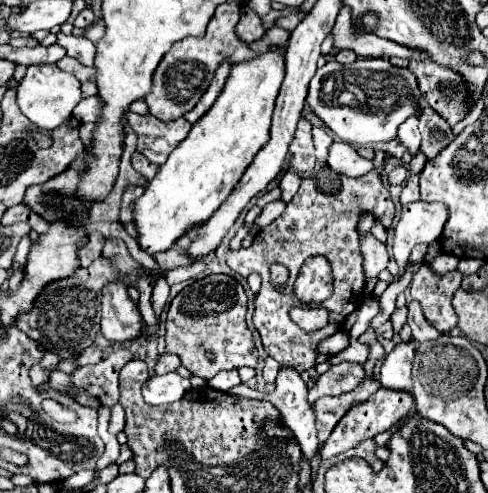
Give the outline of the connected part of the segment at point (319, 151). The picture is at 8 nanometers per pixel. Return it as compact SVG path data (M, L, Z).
M312 127L312 141L314 141L314 147L316 147L316 159L326 161L328 147L332 145L332 137L320 127Z

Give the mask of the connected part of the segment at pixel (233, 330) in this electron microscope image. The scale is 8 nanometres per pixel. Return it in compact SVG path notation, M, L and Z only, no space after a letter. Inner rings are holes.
M208 275L182 289L168 309L166 351L180 355L182 365L206 381L222 369L256 367L258 353L246 325L246 293L242 285L228 275ZM206 351L212 351L216 359L208 361Z

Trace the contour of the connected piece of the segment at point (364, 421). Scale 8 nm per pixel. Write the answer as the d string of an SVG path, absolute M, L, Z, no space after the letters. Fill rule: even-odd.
M380 387L370 399L366 399L364 403L354 405L340 419L340 423L334 427L332 435L326 439L326 443L320 449L322 459L330 459L330 457L334 457L334 455L338 455L342 451L348 451L348 449L356 447L358 443L362 443L366 439L372 439L374 435L378 435L382 431L388 431L394 423L398 423L404 415L408 415L408 411L412 409L412 405L414 405L414 397L412 397L410 391L396 391L396 389Z

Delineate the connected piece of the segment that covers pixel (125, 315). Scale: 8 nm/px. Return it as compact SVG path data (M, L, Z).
M108 283L102 287L100 331L110 343L138 341L142 335L138 305L130 299L128 289L120 283Z

